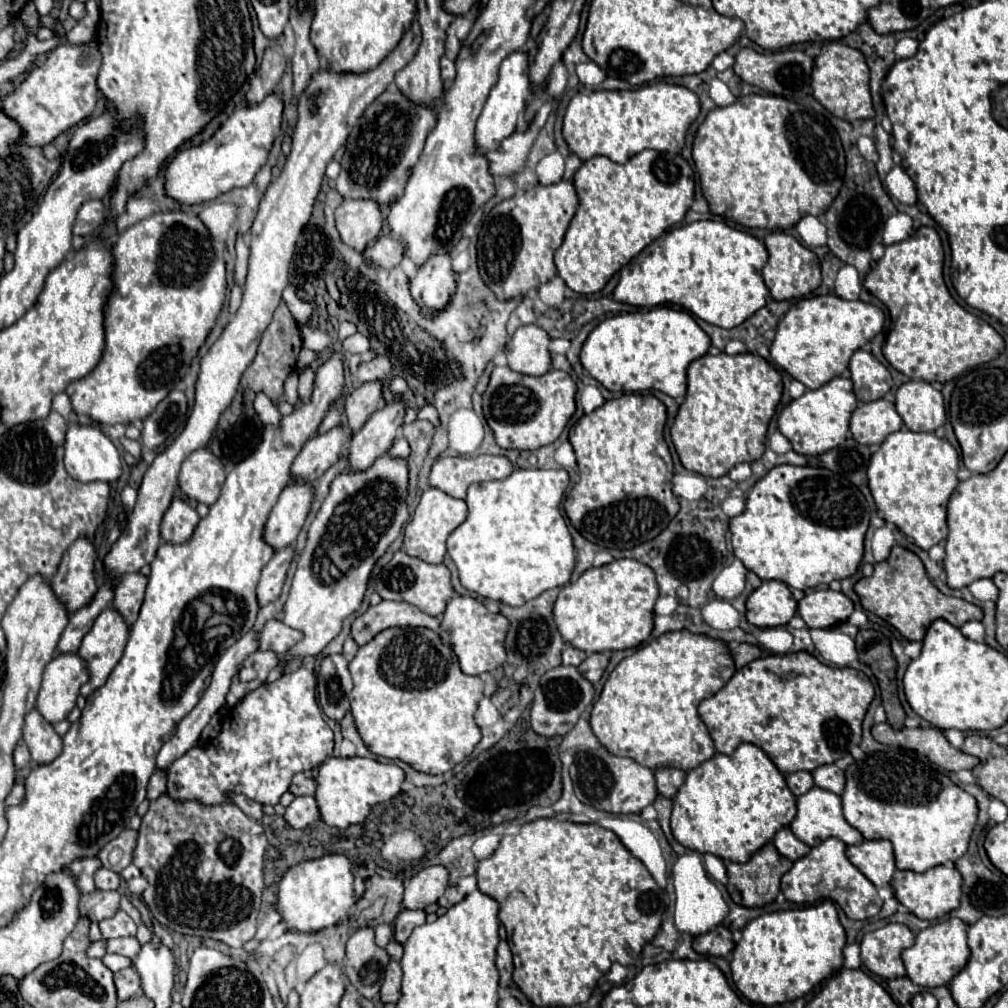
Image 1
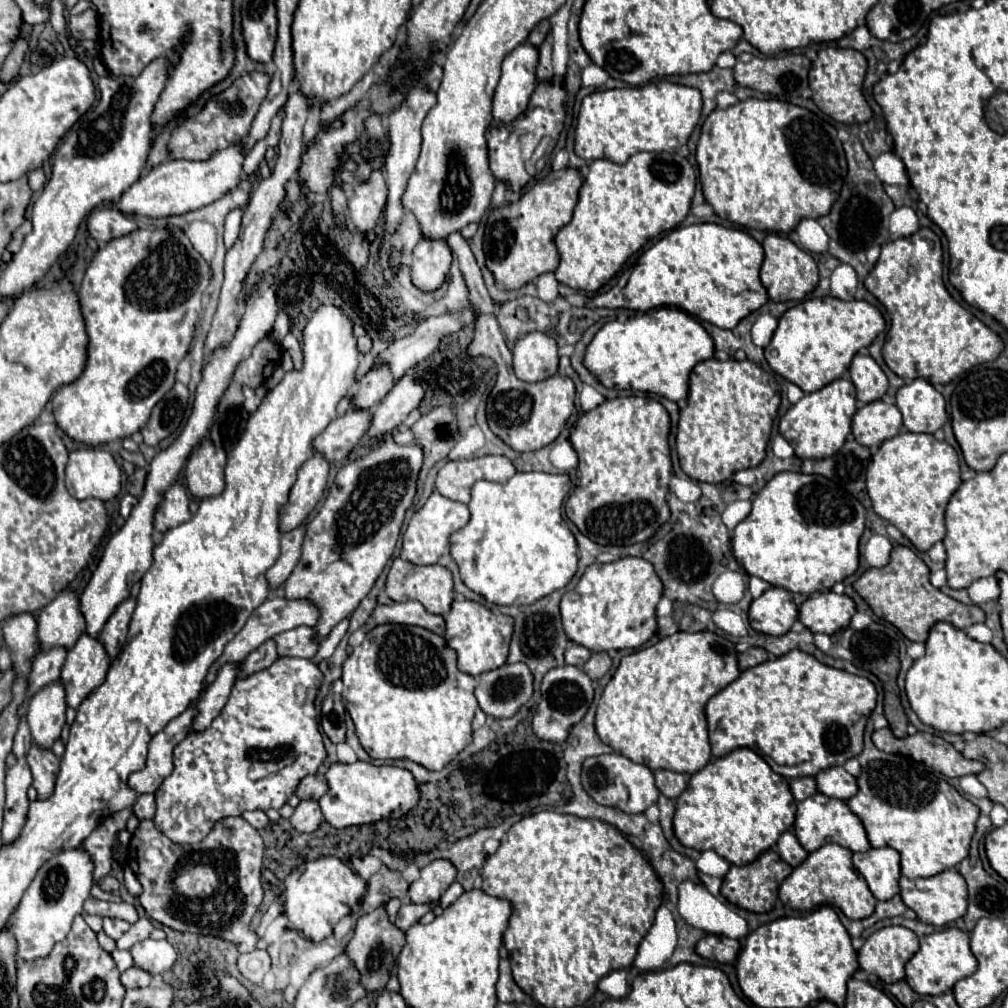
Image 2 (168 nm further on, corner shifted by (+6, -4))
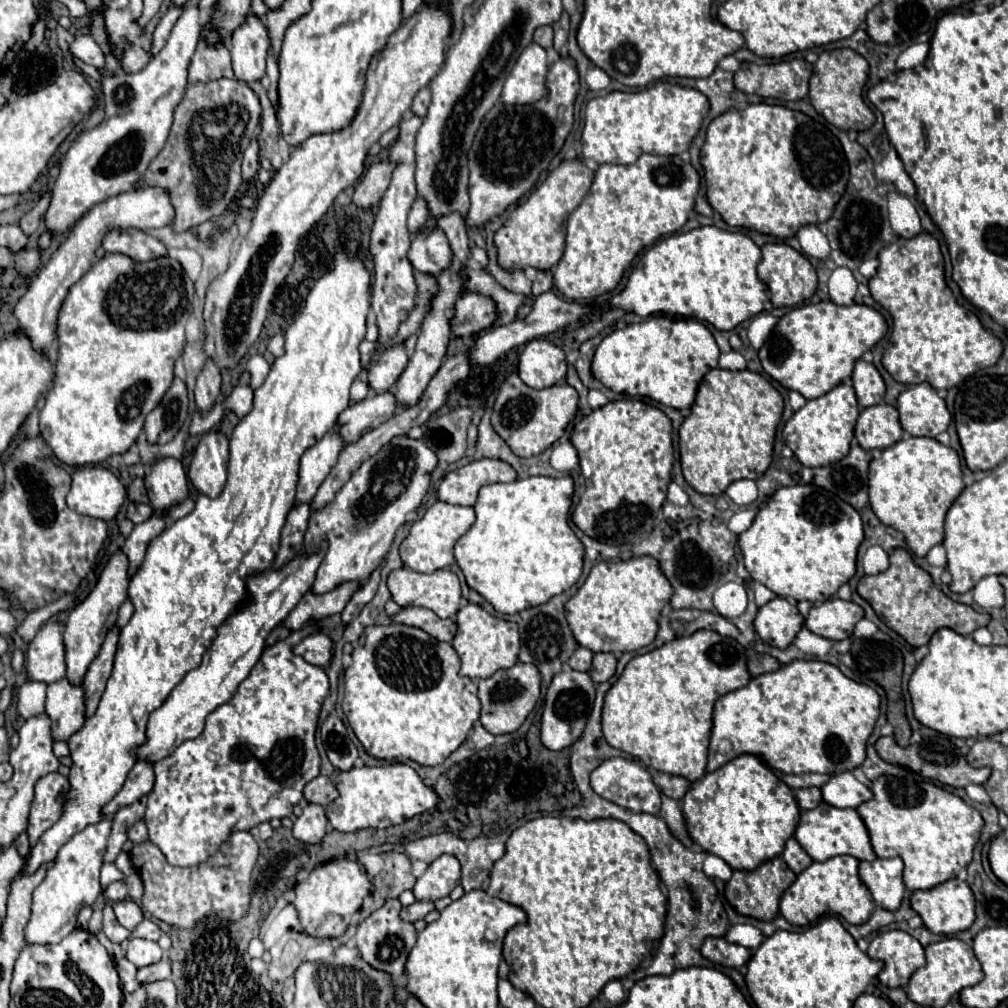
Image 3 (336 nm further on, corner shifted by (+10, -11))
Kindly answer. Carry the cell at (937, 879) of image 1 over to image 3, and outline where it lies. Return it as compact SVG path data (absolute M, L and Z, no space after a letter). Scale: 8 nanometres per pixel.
M948 879L946 883L936 885L932 889L914 891L910 901L912 901L912 909L922 917L924 925L932 933L938 933L938 935L954 935L958 931L964 931L976 919L976 911L974 911L976 909L976 899L974 899L974 893L968 887L968 883L960 881L960 879Z

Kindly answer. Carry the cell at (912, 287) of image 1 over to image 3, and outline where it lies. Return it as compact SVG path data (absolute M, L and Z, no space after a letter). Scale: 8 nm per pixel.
M920 233L912 239L896 239L880 251L878 259L880 267L878 273L870 279L870 293L892 315L894 321L894 331L890 337L892 349L886 349L882 365L898 383L916 385L920 381L926 381L934 389L950 389L968 375L974 375L984 367L992 367L998 361L998 357L1002 355L1002 341L986 331L974 313L968 315L966 309L958 305L944 279L944 259L940 243L932 235Z

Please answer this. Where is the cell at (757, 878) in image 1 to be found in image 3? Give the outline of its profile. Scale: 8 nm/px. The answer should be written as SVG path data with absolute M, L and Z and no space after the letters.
M776 857L776 859L764 863L762 867L754 869L754 871L734 871L732 879L726 883L724 895L726 895L728 903L740 915L748 915L748 917L756 917L756 919L762 919L762 921L770 921L770 919L774 919L778 915L780 897L792 885L792 881L796 881L796 875L792 873L792 869L788 869L788 865L784 865L784 861L780 861L780 857Z

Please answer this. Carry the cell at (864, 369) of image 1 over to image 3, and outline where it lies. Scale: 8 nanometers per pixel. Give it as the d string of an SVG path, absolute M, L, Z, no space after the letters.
M864 359L856 361L854 373L852 373L852 383L854 383L860 407L870 407L870 405L882 403L886 387L884 387L882 375L878 373L878 369L872 363L866 363Z

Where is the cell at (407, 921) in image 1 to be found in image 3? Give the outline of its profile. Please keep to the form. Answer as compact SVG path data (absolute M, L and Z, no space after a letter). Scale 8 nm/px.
M414 901L410 907L404 907L400 917L404 921L418 921L418 919L424 919L430 911L434 909L434 903L432 901Z

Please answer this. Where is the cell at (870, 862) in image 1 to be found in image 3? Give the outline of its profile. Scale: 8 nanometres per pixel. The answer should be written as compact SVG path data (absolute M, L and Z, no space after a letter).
M900 857L894 859L876 859L860 863L860 879L870 889L874 903L882 909L896 911L904 899L904 883L902 883L904 863Z

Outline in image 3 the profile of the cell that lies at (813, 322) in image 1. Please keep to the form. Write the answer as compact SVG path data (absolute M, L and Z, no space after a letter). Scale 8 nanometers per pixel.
M832 301L808 303L792 309L772 329L758 357L764 371L782 387L794 389L806 399L816 399L852 375L854 363L872 349L888 331L886 319L868 305L842 307Z

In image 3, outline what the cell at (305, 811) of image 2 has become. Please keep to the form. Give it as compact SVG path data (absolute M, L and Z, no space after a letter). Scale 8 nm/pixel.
M322 805L304 807L302 815L294 821L294 837L302 843L320 843L328 831L328 817Z

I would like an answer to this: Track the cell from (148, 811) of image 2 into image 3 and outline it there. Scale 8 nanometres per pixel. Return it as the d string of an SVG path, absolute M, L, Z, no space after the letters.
M138 821L130 831L128 831L128 839L132 843L144 843L148 841L148 827L144 821Z

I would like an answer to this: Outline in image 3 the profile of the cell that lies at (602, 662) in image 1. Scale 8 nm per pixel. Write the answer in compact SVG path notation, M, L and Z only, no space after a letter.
M594 653L594 663L592 669L588 671L594 683L608 681L616 673L616 655L614 653Z

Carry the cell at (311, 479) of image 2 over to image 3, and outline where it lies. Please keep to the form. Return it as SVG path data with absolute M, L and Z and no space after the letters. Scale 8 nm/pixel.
M334 425L322 439L318 439L302 455L296 503L310 503L312 501L320 483L326 479L330 469L336 465L342 449L344 449L344 441L338 433L338 425Z

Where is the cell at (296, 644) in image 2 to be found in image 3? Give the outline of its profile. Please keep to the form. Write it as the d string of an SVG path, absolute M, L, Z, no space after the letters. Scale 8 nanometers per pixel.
M324 633L308 635L300 641L300 645L294 647L294 653L304 657L308 663L318 667L328 667L332 659L332 639Z

